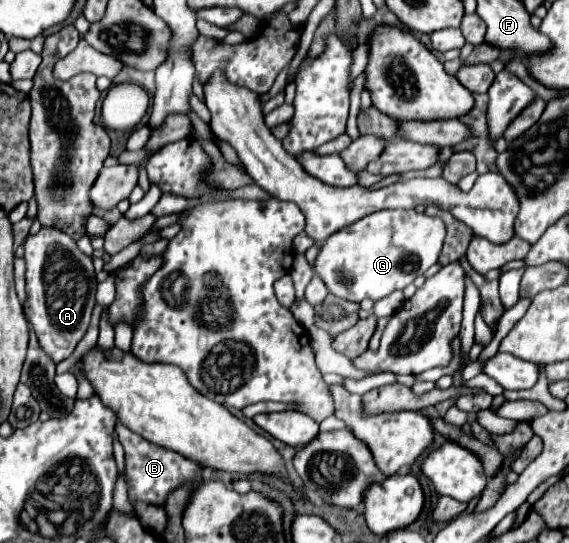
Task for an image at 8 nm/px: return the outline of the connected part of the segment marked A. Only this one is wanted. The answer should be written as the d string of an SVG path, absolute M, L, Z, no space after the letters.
M43 227L37 235L27 237L25 259L25 317L37 335L39 347L43 347L43 351L53 359L53 363L61 363L73 353L89 327L97 291L93 261L79 251L77 243L67 233L57 231L55 227Z

